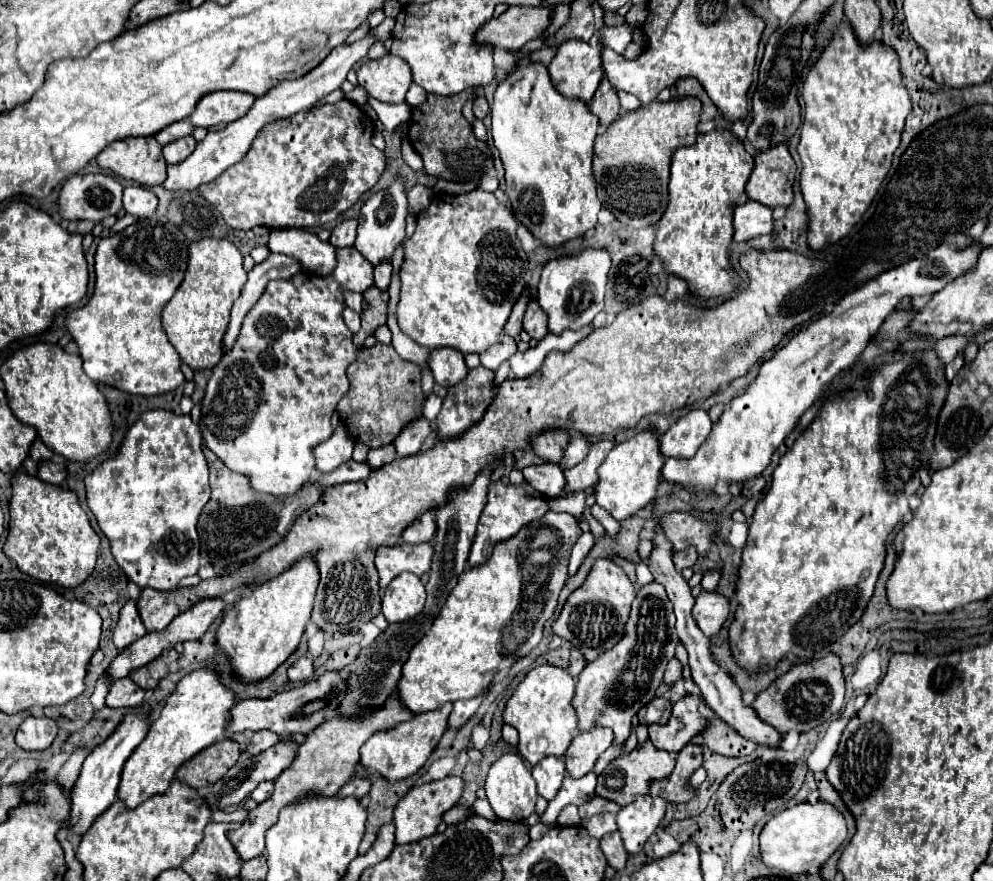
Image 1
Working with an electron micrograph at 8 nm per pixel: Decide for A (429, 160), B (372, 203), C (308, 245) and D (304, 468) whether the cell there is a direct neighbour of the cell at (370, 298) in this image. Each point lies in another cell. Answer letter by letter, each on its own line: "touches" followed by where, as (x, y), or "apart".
A: apart
B: apart
C: apart
D: touches (353, 342)

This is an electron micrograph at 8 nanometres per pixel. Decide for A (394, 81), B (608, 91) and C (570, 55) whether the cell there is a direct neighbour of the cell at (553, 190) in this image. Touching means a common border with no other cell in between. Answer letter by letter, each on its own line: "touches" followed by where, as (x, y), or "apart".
A: apart
B: touches (596, 117)
C: touches (559, 91)

